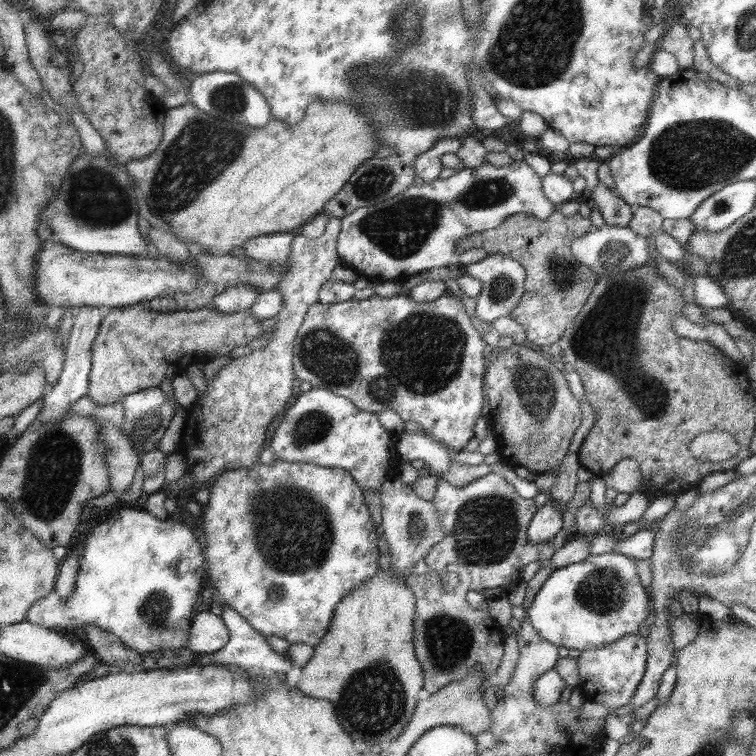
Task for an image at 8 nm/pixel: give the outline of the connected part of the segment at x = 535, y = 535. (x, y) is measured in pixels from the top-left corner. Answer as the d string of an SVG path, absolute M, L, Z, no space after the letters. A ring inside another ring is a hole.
M546 502L537 508L529 521L525 536L531 544L547 544L561 531L561 511Z

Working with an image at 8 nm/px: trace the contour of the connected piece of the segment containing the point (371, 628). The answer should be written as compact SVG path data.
M390 569L386 571L379 571L374 574L369 580L362 582L359 586L356 586L345 598L342 598L336 605L329 623L327 632L323 635L323 638L313 646L311 658L302 666L301 678L295 685L298 692L308 696L309 698L323 699L331 703L335 714L338 718L338 723L343 727L343 730L352 738L353 742L359 746L369 746L372 744L378 744L382 739L389 742L395 738L398 734L401 734L405 725L409 722L414 708L416 707L417 692L422 689L423 685L423 672L420 662L416 659L413 643L412 643L412 620L414 617L414 596L410 591L410 588L404 583L403 576L397 576L390 572Z

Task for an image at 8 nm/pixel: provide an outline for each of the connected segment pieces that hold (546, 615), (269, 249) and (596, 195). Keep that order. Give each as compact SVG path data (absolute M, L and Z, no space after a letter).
M619 553L587 555L581 562L557 568L547 577L527 607L526 619L533 630L553 646L580 651L603 648L622 636L638 634L641 622L649 614L650 599L647 591L639 583L633 559Z
M290 233L254 236L242 244L244 256L259 262L283 265L289 256L293 237Z
M597 183L591 192L587 192L596 210L600 213L604 224L614 227L627 227L632 216L633 208L629 207L621 198L615 196L602 183Z

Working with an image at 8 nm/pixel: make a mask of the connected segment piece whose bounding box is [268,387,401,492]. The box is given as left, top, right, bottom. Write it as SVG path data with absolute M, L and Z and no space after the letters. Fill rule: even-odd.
M311 387L309 392L299 393L285 408L285 415L277 422L268 448L279 461L341 469L353 478L362 491L378 492L386 480L398 479L401 463L397 460L394 445L394 435L381 427L374 413L358 410L347 399L329 390Z

